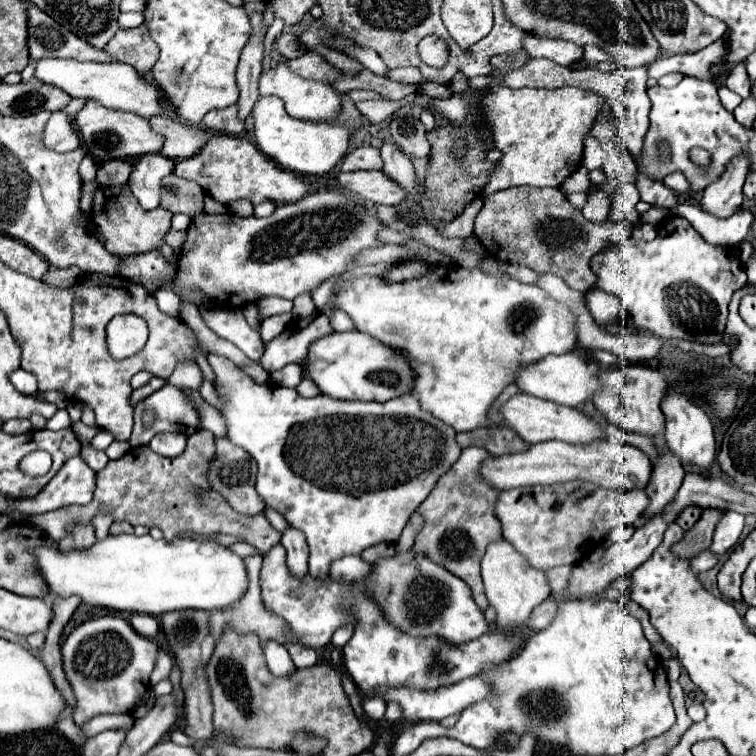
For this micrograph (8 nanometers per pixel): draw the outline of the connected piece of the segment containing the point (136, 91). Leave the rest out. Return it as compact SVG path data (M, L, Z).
M41 58L35 62L35 78L61 88L71 98L91 98L101 102L107 108L129 110L143 118L163 114L161 92L155 84L141 78L131 66L117 62L77 62L77 60L59 60L59 58Z

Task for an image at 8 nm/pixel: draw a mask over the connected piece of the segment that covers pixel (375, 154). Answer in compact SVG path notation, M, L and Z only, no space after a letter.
M363 146L363 148L351 150L343 158L341 170L343 172L349 172L349 170L381 170L379 150L373 146Z

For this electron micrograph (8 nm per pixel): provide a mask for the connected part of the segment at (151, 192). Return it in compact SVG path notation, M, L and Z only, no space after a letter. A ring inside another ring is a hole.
M145 154L133 166L129 176L131 194L145 210L153 210L161 202L161 180L173 172L173 160L161 154Z

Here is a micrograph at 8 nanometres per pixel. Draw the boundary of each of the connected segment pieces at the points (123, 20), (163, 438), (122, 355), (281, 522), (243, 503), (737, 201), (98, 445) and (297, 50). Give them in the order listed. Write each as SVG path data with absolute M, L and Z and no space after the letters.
M127 12L127 14L119 16L119 28L123 28L123 30L137 28L141 22L143 22L143 14L139 14L139 12Z
M173 432L155 434L151 440L151 450L161 454L161 456L175 458L185 450L185 442L187 442L185 434L173 434Z
M125 314L107 324L107 350L113 360L125 360L143 350L147 342L147 324L143 318Z
M267 508L265 510L265 516L267 516L267 520L271 522L271 526L275 528L275 530L279 530L279 532L283 532L285 528L287 528L287 520L277 512L277 510L273 510L273 508Z
M215 438L215 456L207 472L209 486L221 496L225 496L231 508L243 516L255 516L265 510L265 502L255 492L255 474L257 474L257 462L243 448L229 444L229 440L225 438Z
M748 156L735 157L727 166L725 174L705 188L703 198L699 202L699 208L703 212L709 212L717 218L727 218L741 210L743 204L743 182L749 174L750 160Z
M101 430L101 432L99 432L99 434L89 442L89 446L95 448L95 450L105 450L111 442L113 442L113 436L109 436L109 432Z
M285 32L275 42L275 50L279 50L279 54L285 56L287 60L299 58L299 56L303 56L307 52L305 46L299 42L299 38L295 34L285 34Z

